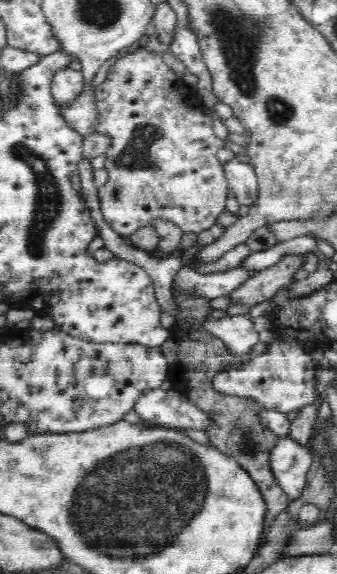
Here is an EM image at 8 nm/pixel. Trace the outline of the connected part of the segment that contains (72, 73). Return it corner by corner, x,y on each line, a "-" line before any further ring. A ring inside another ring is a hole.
62,68
51,80
51,93
58,108
72,104
84,92
84,77
81,70

